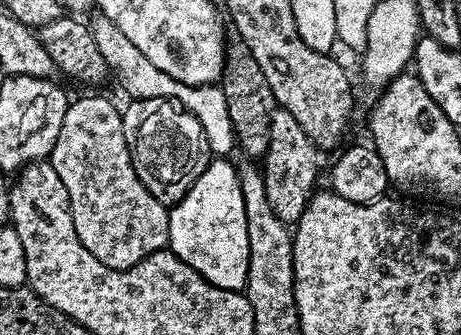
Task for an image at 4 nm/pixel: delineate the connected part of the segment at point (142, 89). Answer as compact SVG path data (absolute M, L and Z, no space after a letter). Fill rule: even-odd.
M97 18L97 21L92 21L91 27L95 42L99 42L99 54L103 54L105 63L109 65L115 76L117 72L122 86L125 87L126 97L134 100L146 100L147 98L178 100L183 107L196 114L208 144L217 146L217 144L232 145L234 143L231 114L227 114L227 102L222 92L214 91L209 86L184 84L171 78L171 74L163 74L163 70L159 70L159 66L151 66L151 62L147 62L147 58L143 58L143 54L135 50L135 45L128 40L127 34L123 34L123 30L119 30L119 26L115 26L109 20Z

